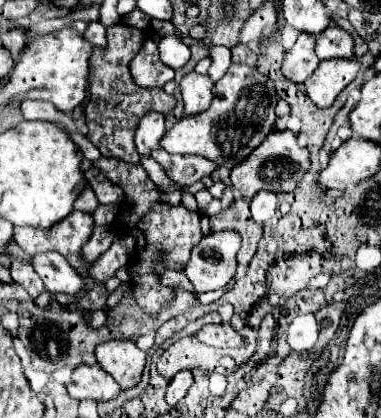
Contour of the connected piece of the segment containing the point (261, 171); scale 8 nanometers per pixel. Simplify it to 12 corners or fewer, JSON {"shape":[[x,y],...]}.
{"shape":[[289,130],[269,132],[231,170],[231,188],[291,192],[309,168]]}

